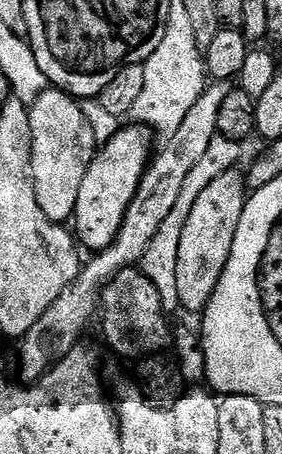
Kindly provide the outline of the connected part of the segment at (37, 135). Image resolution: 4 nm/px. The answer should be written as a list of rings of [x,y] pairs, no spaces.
[[[48,88],[29,107],[29,111],[36,200],[48,220],[69,223],[80,196],[80,184],[84,184],[84,172],[88,172],[96,153],[94,130],[86,119],[85,109],[65,90]]]

